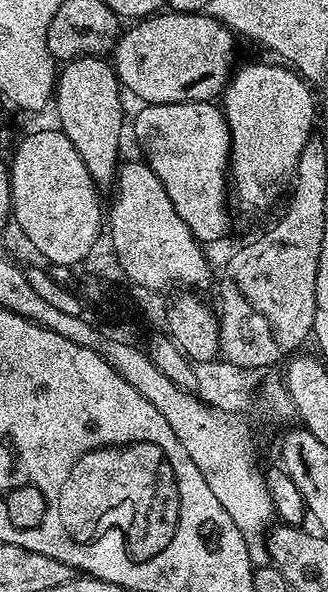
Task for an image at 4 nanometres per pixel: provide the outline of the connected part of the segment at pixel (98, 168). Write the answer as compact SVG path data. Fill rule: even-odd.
M81 55L67 60L59 68L54 92L54 108L60 118L59 130L70 137L70 145L78 149L78 157L86 161L86 169L100 189L111 188L115 184L121 162L120 134L126 131L126 119L124 123L124 103L120 100L120 91L120 78L107 58Z

